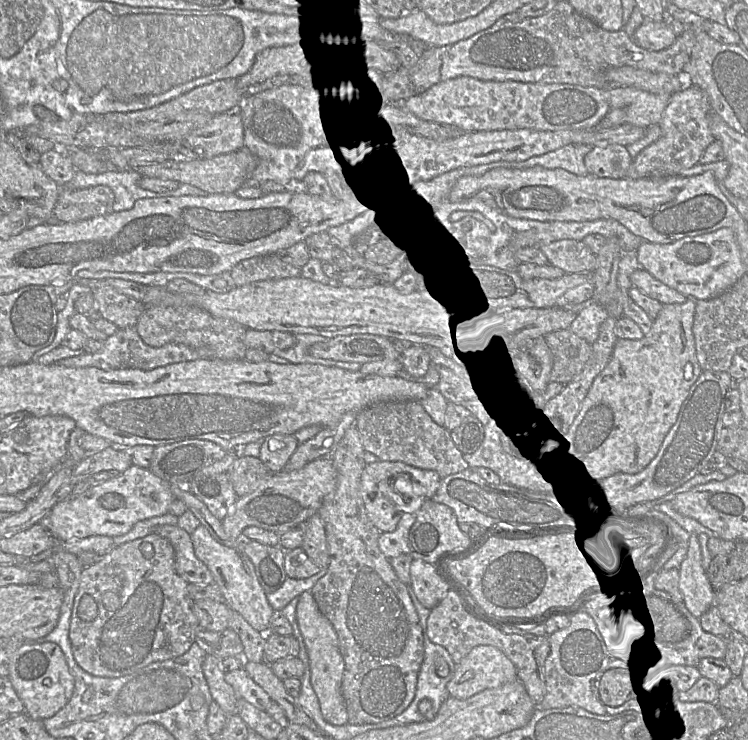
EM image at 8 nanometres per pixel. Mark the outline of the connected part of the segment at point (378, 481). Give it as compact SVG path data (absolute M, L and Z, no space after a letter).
M377 461L366 465L361 476L361 496L368 517L381 532L393 532L405 513L414 513L439 488L440 475L400 461Z

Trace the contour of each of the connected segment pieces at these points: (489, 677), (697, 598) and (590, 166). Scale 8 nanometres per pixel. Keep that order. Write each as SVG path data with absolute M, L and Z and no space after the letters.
M479 645L456 665L446 688L450 696L463 700L514 680L518 678L512 661L494 646Z
M690 534L687 553L679 568L679 590L688 611L699 618L714 605L715 591L702 565L697 534Z
M619 144L594 145L584 158L588 174L614 179L624 178L631 162L626 147Z

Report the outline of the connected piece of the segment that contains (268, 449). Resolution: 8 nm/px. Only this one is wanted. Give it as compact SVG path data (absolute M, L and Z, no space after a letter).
M274 434L262 441L260 460L272 472L281 472L299 445L294 434Z

